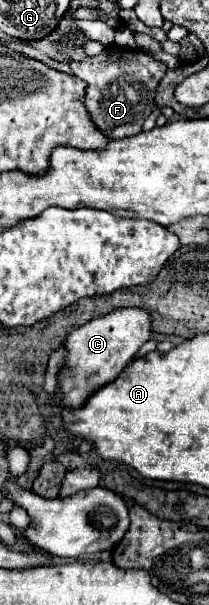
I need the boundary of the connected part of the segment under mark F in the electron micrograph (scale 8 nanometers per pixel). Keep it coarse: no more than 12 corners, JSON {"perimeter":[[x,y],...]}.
{"perimeter":[[117,46],[71,62],[109,138],[135,136],[167,64]]}

